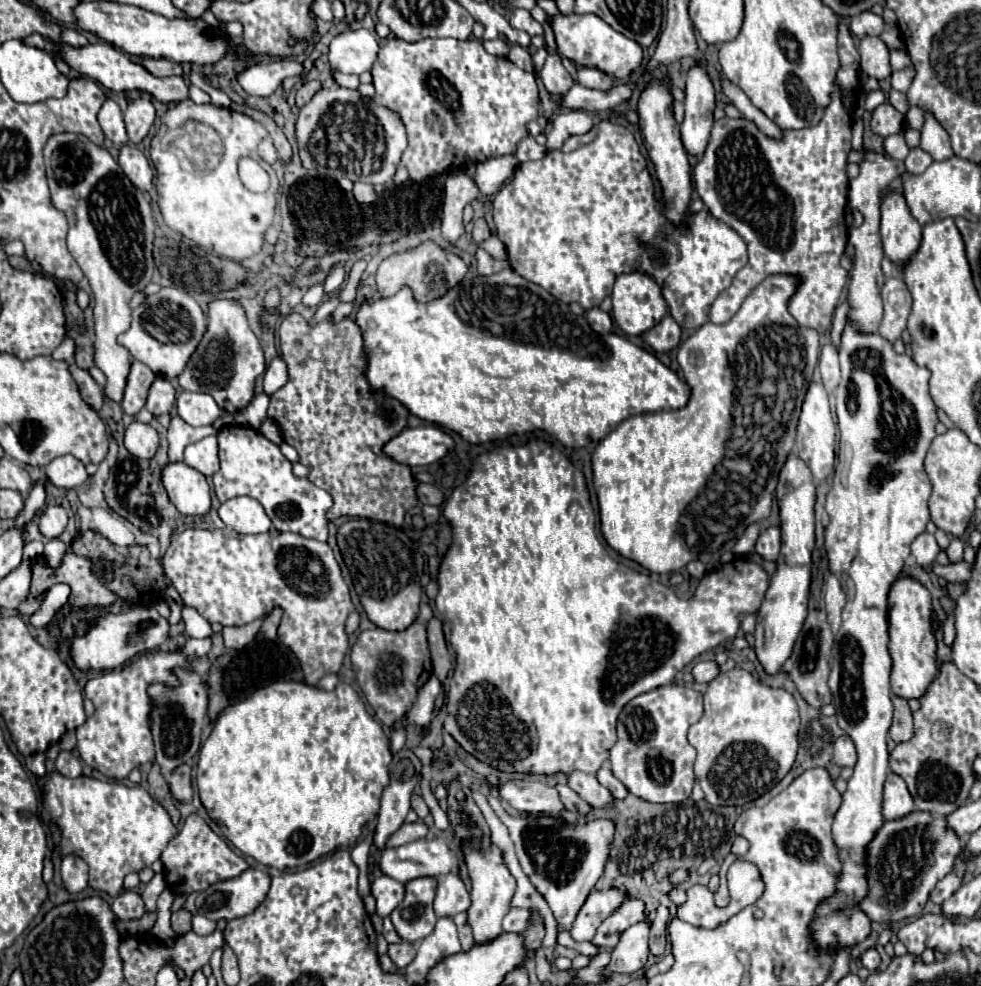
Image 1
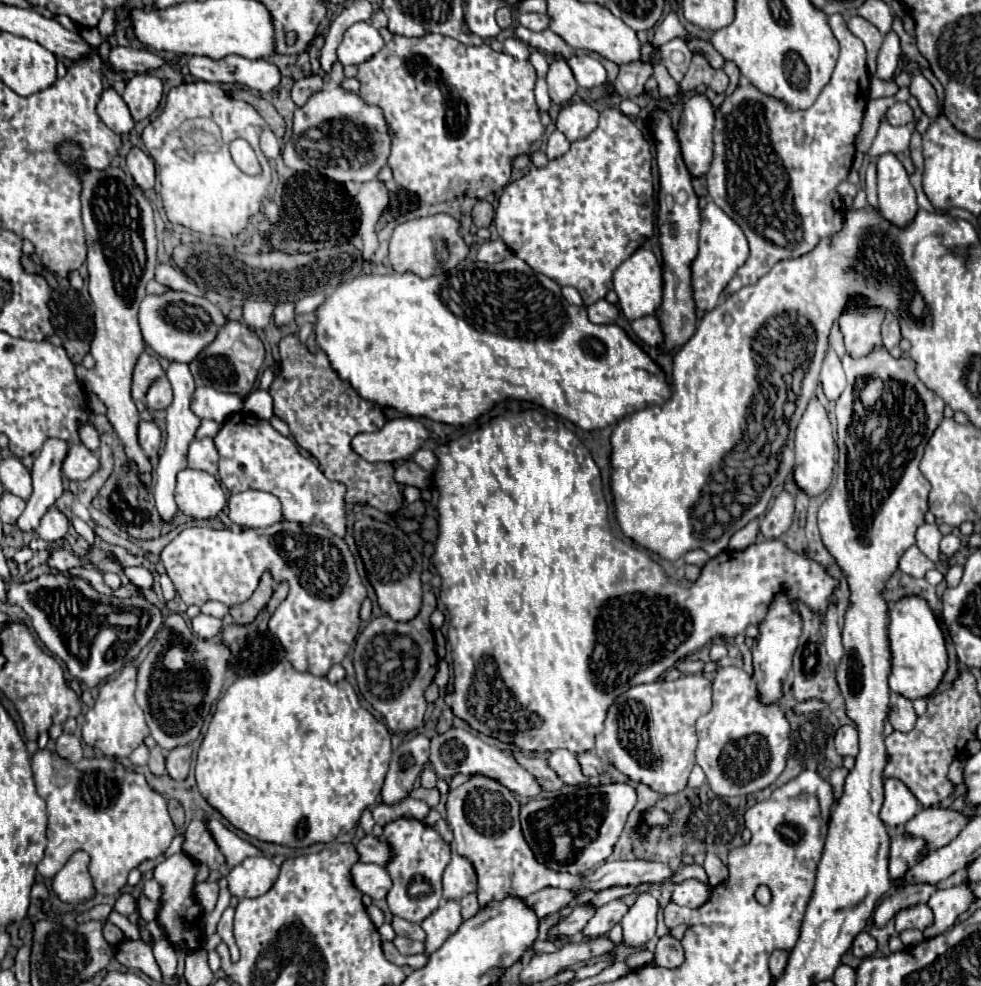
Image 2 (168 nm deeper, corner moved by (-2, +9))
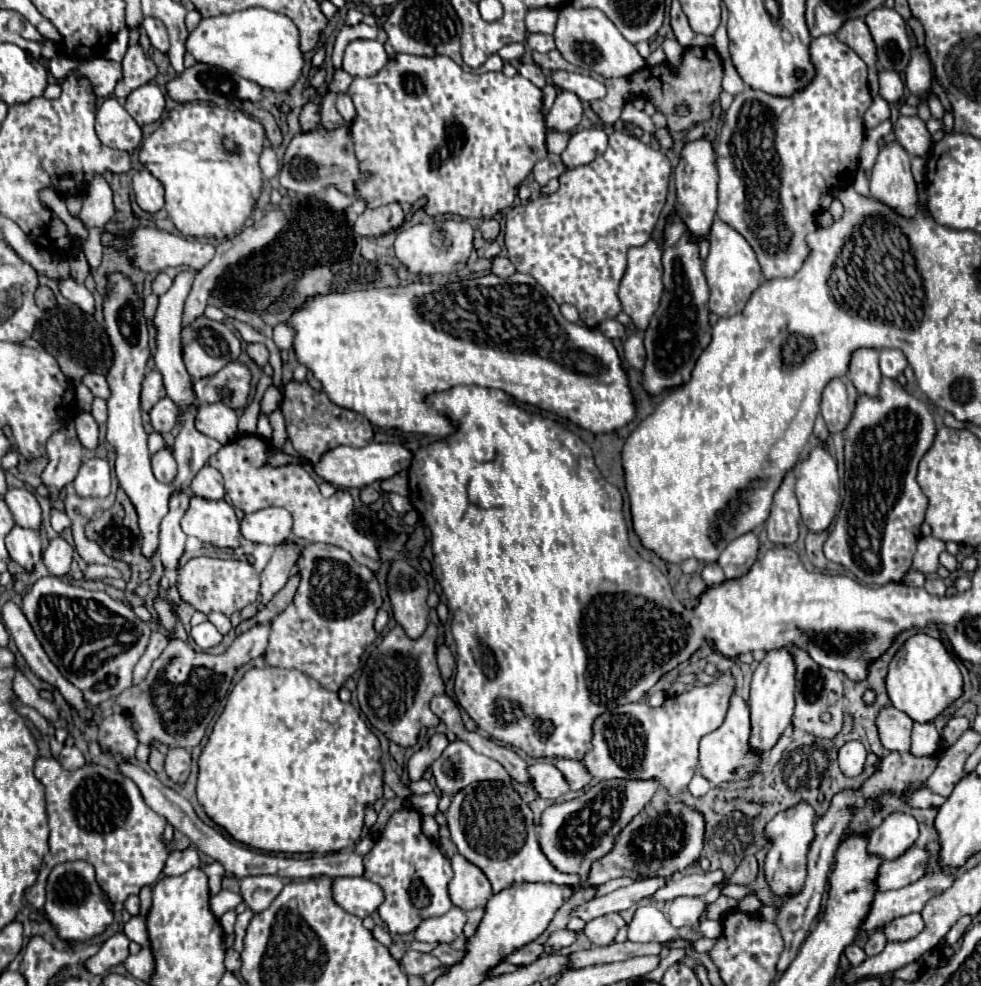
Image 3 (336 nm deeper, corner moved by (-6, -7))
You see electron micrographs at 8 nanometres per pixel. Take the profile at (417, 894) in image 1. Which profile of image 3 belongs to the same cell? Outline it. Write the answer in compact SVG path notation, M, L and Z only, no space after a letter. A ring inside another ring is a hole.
M404 808L390 818L374 848L364 856L364 864L366 878L376 882L386 894L378 912L390 934L410 934L426 918L442 916L452 908L448 898L448 882L452 880L450 860L438 850L436 842L422 834L420 814L414 808Z

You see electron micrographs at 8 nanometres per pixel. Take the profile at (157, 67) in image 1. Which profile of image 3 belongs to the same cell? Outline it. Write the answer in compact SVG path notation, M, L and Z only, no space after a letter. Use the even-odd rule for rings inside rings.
M92 58L86 64L78 66L78 70L94 84L96 96L104 98L112 96L116 84L122 80L122 64L108 58Z

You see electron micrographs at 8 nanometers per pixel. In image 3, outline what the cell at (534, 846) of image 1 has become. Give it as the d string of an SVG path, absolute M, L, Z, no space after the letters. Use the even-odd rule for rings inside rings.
M604 780L580 798L546 808L538 832L538 844L544 856L558 872L588 876L592 862L612 852L620 832L644 810L656 790L656 780Z

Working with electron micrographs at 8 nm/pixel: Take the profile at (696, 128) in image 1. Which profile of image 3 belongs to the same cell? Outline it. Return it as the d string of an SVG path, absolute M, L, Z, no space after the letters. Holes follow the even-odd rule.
M702 136L700 140L686 142L680 154L680 164L674 170L676 192L678 192L678 214L686 222L692 240L700 240L708 234L712 218L716 214L716 186L718 186L718 170L716 170L716 152L712 140Z

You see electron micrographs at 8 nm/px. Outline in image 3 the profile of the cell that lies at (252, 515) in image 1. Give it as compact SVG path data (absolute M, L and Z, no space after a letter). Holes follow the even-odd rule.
M282 507L264 508L246 514L240 522L240 532L250 542L278 546L292 534L292 516Z

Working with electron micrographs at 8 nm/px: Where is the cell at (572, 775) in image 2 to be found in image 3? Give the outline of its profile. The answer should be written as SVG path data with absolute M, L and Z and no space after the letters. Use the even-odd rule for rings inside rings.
M536 762L530 766L530 776L534 776L534 790L540 798L556 800L570 792L568 780L552 762Z

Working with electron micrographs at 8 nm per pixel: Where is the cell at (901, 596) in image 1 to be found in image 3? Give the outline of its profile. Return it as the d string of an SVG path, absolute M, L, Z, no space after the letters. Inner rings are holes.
M920 632L910 636L892 658L886 690L894 708L906 712L914 722L932 722L948 704L962 696L962 674L941 640Z

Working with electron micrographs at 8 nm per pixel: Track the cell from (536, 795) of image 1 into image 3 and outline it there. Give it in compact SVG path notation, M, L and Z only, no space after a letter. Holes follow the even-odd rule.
M464 740L450 742L442 756L432 764L432 772L436 786L448 796L458 794L472 782L496 780L502 784L512 784L512 778L502 764L474 752Z

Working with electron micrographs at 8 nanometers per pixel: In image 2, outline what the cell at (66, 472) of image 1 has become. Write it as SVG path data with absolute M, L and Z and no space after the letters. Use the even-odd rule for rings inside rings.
M82 442L72 444L64 460L64 474L70 480L88 480L100 468L100 458L96 452L88 450Z

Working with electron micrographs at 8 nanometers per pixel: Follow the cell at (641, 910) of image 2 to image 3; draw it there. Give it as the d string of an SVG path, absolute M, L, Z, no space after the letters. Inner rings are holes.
M644 904L636 910L634 920L628 924L630 942L668 942L676 936L676 928L666 920L666 916L654 904Z

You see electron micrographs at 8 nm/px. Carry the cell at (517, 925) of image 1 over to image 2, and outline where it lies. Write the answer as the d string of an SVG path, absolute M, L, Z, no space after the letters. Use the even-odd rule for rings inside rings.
M542 888L540 892L534 892L526 898L528 906L534 908L538 918L544 918L546 914L558 912L560 908L568 906L578 894L574 890L560 890L560 888Z

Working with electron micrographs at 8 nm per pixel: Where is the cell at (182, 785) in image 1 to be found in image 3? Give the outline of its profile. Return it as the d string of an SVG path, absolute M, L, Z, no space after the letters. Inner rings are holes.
M170 748L166 754L166 774L168 778L176 784L182 786L188 780L190 774L190 766L192 766L192 758L190 752L184 748Z

